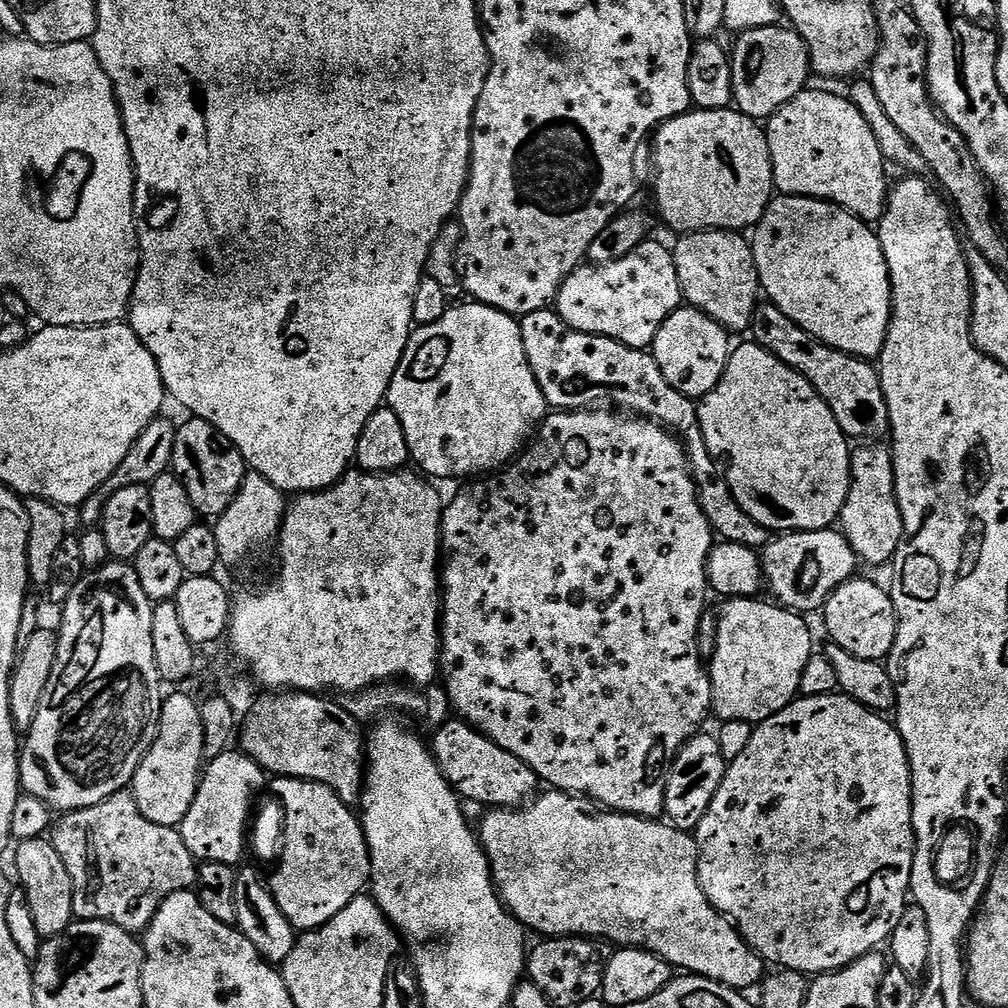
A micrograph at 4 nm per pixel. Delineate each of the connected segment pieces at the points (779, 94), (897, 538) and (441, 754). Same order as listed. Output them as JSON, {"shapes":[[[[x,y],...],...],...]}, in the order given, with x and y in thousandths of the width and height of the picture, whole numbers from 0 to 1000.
{"shapes":[[[[776,27],[746,29],[733,33],[729,37],[730,49],[725,49],[724,52],[729,106],[751,121],[761,120],[762,116],[771,111],[773,107],[780,105],[780,101],[788,98],[793,91],[799,90],[804,76],[802,47],[798,45],[797,38],[785,27]]],[[[853,442],[845,448],[845,477],[831,520],[856,559],[880,561],[897,535],[897,523],[889,497],[884,447],[869,443],[873,442]]],[[[447,712],[433,726],[433,731],[427,734],[427,745],[437,762],[437,767],[442,772],[444,779],[452,786],[452,789],[461,795],[469,794],[472,798],[485,798],[485,803],[506,802],[515,803],[523,799],[533,789],[534,771],[530,764],[526,764],[524,758],[519,758],[510,748],[504,744],[498,744],[490,735],[477,729],[467,718],[455,713]]]]}

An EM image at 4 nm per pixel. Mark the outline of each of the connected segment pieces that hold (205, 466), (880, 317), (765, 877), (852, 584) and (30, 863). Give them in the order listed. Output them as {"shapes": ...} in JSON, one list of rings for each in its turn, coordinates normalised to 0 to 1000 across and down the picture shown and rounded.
{"shapes":[[[[187,415],[175,426],[170,467],[181,478],[195,513],[216,514],[232,498],[244,471],[240,450],[211,421],[203,417]]],[[[774,192],[762,203],[754,221],[749,223],[750,235],[745,235],[744,241],[746,256],[750,259],[750,271],[754,273],[757,293],[769,302],[772,308],[776,308],[776,312],[780,312],[780,315],[784,315],[797,329],[804,330],[814,341],[820,341],[821,344],[829,346],[830,349],[838,349],[843,353],[851,353],[855,357],[865,359],[872,354],[875,343],[879,339],[881,320],[885,314],[885,285],[883,284],[883,272],[879,264],[879,256],[875,252],[872,233],[866,227],[864,230],[861,226],[864,225],[858,219],[852,218],[850,214],[844,214],[837,206],[833,206],[830,202],[820,198],[810,198],[807,194],[779,194]]],[[[836,688],[794,690],[777,702],[772,708],[760,712],[754,718],[747,721],[744,740],[740,740],[740,744],[736,748],[732,748],[732,752],[728,752],[721,759],[718,771],[716,772],[716,780],[712,780],[712,788],[708,788],[708,796],[704,796],[704,804],[700,804],[700,812],[696,812],[696,815],[690,820],[688,832],[692,839],[690,870],[700,887],[700,891],[715,909],[726,914],[735,931],[763,957],[783,960],[789,964],[797,964],[799,966],[816,966],[818,964],[830,964],[831,961],[837,960],[840,956],[846,956],[848,952],[855,950],[860,944],[870,943],[874,939],[872,937],[876,933],[878,936],[884,930],[891,911],[897,906],[898,900],[903,893],[905,856],[907,855],[907,847],[909,846],[909,828],[905,822],[905,765],[901,759],[899,740],[895,736],[893,725],[889,723],[888,717],[884,713],[878,712],[874,707],[867,706],[865,703],[855,700],[850,694],[843,693],[842,690]]],[[[846,573],[831,581],[829,587],[823,589],[823,593],[817,599],[815,612],[817,611],[817,623],[821,626],[821,635],[830,639],[839,649],[847,649],[847,653],[856,655],[869,655],[872,657],[880,656],[883,645],[889,636],[889,606],[884,590],[877,587],[865,575],[853,575]]],[[[51,832],[24,833],[17,836],[15,841],[16,865],[20,868],[18,877],[25,885],[34,918],[44,933],[55,933],[73,916],[73,883],[69,863],[65,863],[65,855],[62,855],[62,847],[54,843]]]]}

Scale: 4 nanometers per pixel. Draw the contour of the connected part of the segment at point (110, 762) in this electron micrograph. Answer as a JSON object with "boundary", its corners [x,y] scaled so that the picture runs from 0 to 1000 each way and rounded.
{"boundary":[[[108,558],[88,566],[79,574],[77,581],[69,589],[67,596],[62,600],[63,607],[60,611],[58,622],[58,653],[54,657],[54,669],[50,669],[50,677],[46,681],[46,688],[42,692],[42,700],[38,700],[38,712],[34,712],[32,723],[22,734],[20,744],[20,780],[27,789],[46,796],[49,802],[60,808],[76,806],[89,800],[97,800],[101,795],[109,793],[117,786],[124,785],[130,779],[133,768],[141,756],[141,752],[149,744],[159,719],[159,705],[163,699],[164,688],[159,687],[161,676],[157,669],[157,657],[153,653],[153,629],[151,628],[152,596],[145,593],[141,586],[141,577],[137,577],[134,563],[127,558]]]}

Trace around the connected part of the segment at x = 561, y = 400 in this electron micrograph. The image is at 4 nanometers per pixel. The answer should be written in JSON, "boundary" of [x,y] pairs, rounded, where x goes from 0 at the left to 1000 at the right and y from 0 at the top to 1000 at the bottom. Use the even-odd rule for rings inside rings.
{"boundary":[[[544,306],[515,314],[515,318],[518,327],[518,343],[522,343],[522,359],[526,359],[526,367],[530,367],[530,375],[534,375],[534,383],[542,395],[545,406],[587,407],[598,402],[595,400],[600,397],[603,401],[612,401],[615,404],[612,406],[622,407],[632,414],[646,417],[648,421],[666,427],[677,438],[679,447],[683,450],[683,462],[690,477],[690,490],[694,493],[694,501],[704,518],[707,529],[715,537],[723,540],[735,540],[751,546],[757,545],[764,535],[763,525],[748,518],[748,514],[741,512],[730,501],[728,490],[722,484],[721,475],[716,471],[711,457],[706,455],[704,446],[698,438],[698,432],[694,426],[694,406],[691,398],[673,391],[673,387],[669,387],[669,383],[665,383],[665,379],[661,379],[646,348],[626,345],[600,333],[590,333],[569,327],[565,323],[562,323],[560,316],[551,308]]]}

